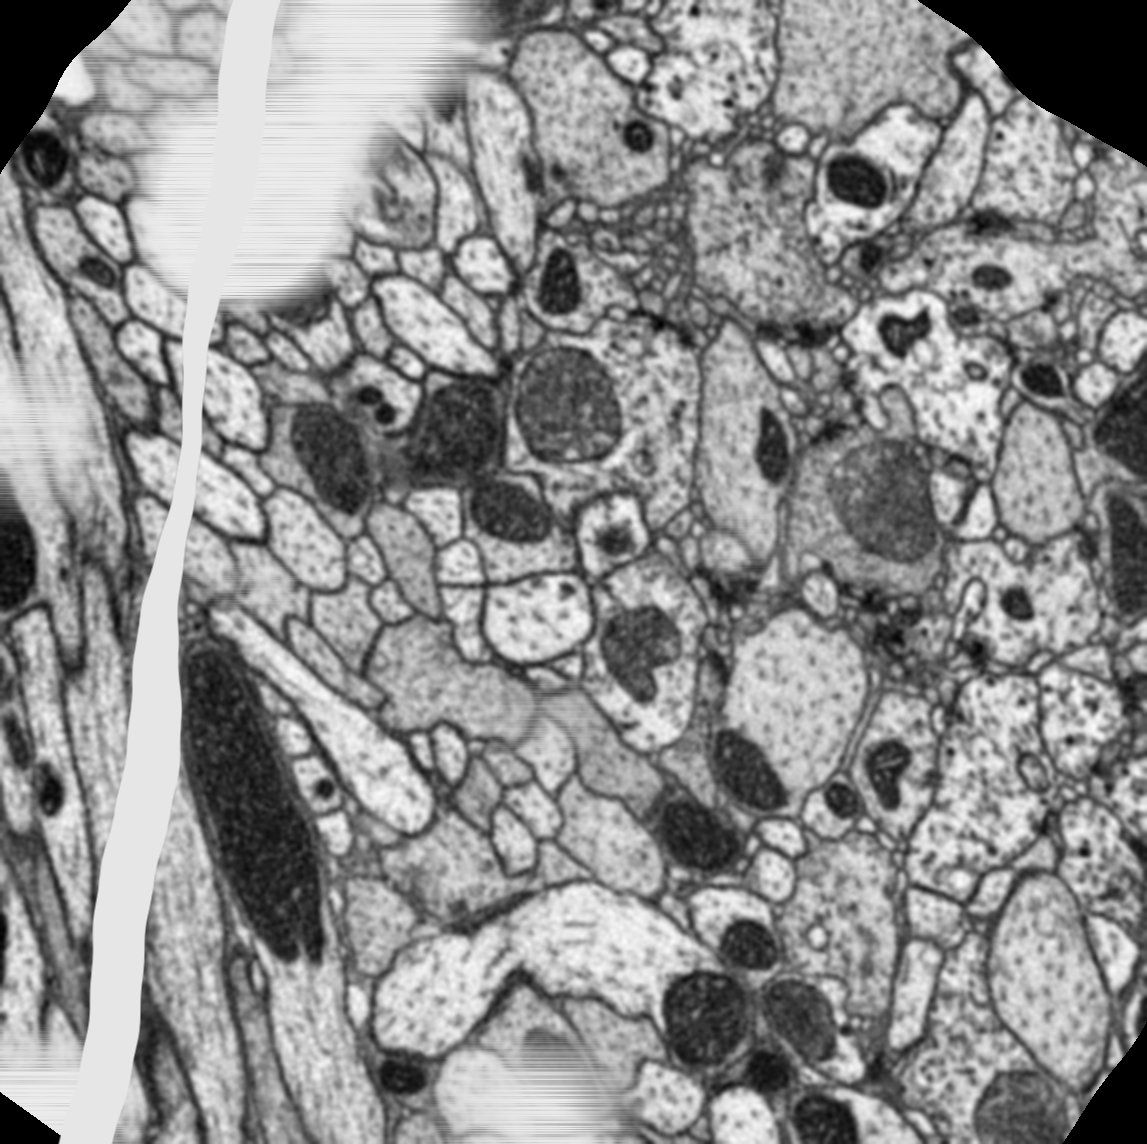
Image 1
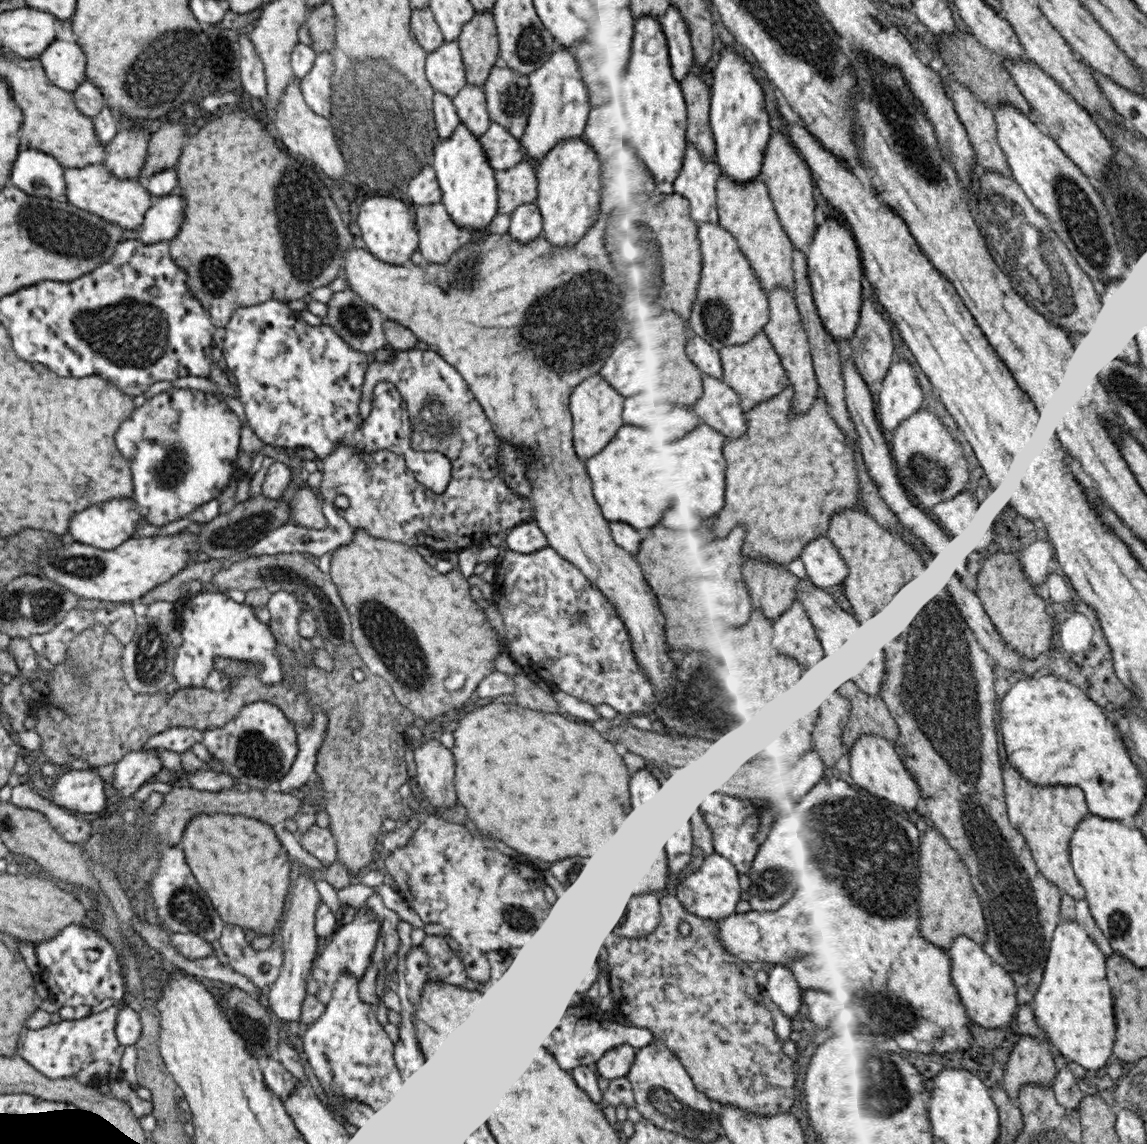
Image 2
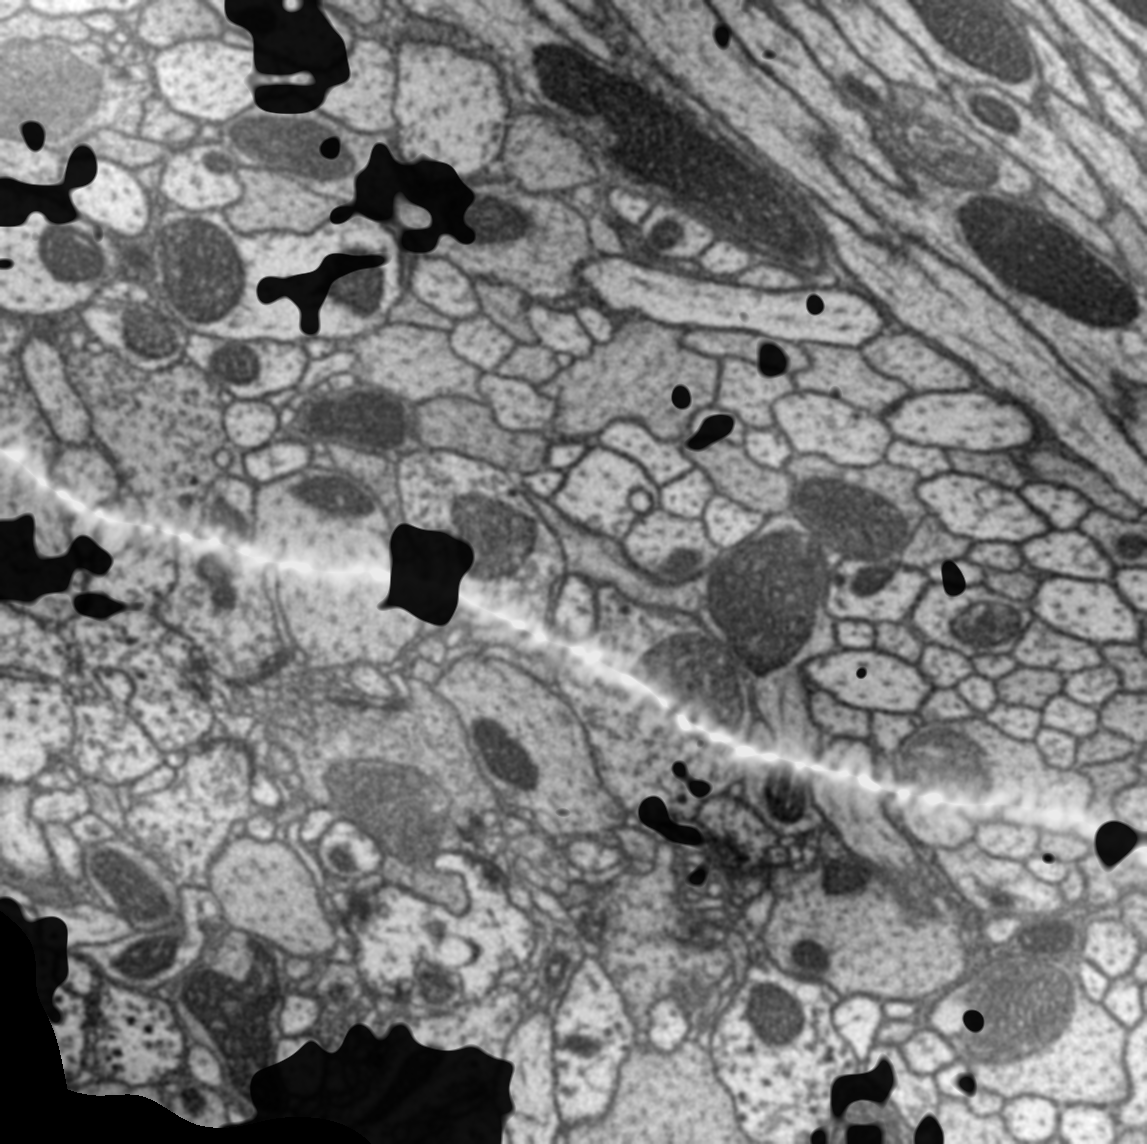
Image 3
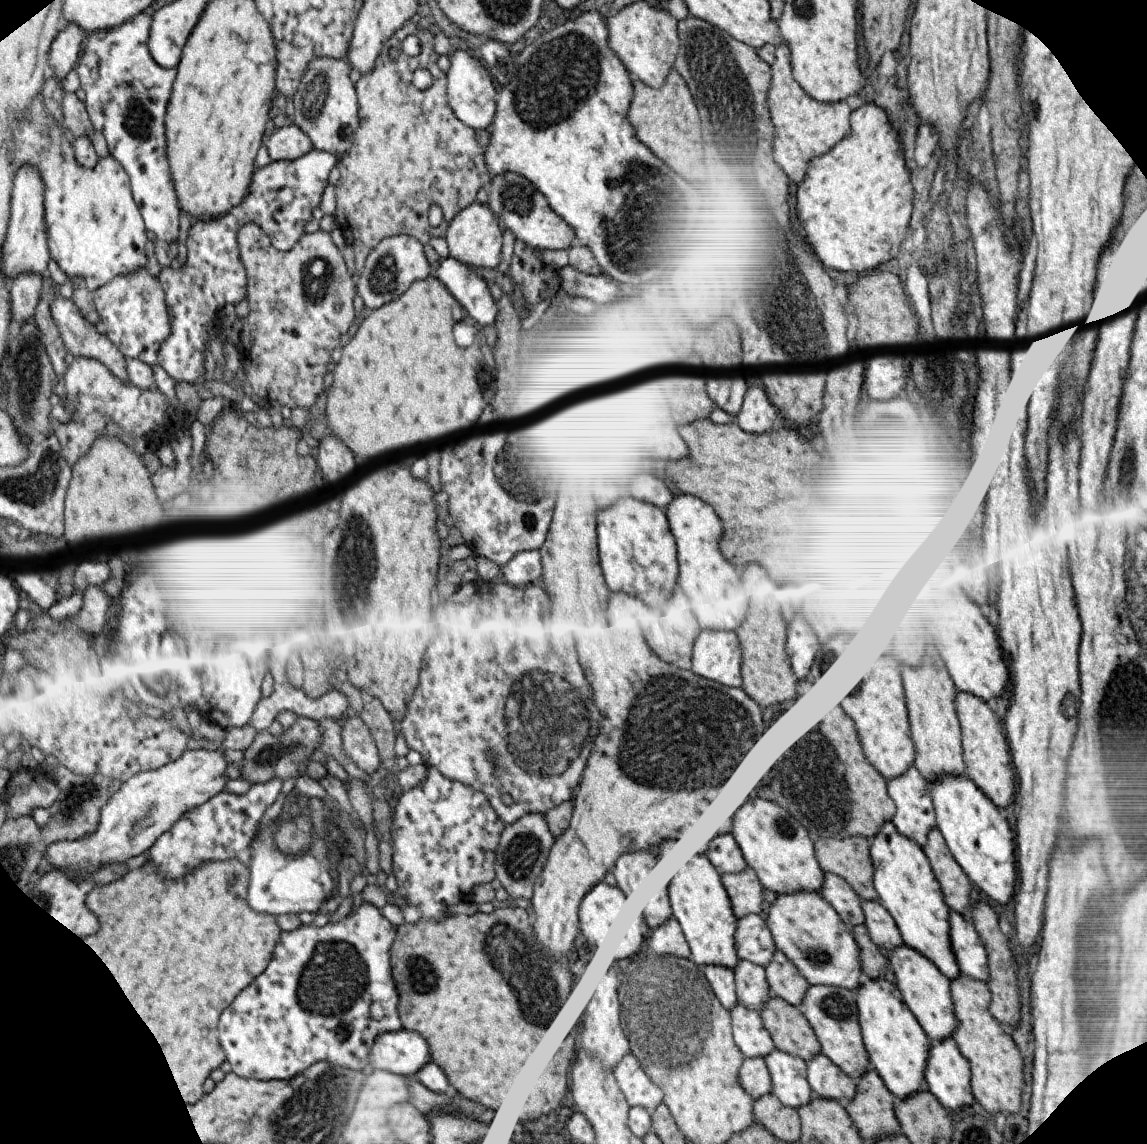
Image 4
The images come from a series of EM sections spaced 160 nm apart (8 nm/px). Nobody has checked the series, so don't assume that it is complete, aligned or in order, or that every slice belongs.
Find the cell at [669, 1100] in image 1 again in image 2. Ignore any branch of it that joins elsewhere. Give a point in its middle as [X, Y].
[986, 990]

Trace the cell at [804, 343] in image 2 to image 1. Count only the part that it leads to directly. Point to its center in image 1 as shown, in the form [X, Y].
[308, 644]

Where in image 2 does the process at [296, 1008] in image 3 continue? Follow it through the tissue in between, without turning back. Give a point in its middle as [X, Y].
[135, 767]

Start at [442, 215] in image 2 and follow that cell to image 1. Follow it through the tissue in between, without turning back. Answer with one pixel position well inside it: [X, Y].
[472, 308]

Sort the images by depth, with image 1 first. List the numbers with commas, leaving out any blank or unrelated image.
1, 3, 4, 2

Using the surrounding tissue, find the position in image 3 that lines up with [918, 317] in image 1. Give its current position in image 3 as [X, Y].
[475, 971]

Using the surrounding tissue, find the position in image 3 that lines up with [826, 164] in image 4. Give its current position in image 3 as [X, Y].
[408, 100]

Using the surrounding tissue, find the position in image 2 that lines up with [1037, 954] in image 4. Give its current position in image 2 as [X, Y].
[725, 24]

